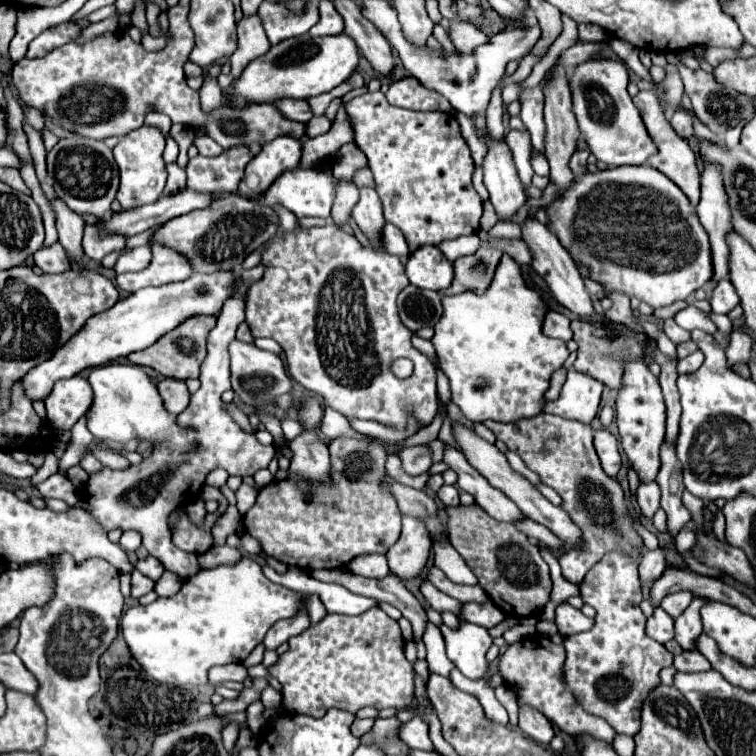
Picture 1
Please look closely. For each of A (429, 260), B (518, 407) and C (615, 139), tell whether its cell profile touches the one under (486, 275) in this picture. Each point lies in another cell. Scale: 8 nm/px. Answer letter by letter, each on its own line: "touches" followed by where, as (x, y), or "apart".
A: touches (452, 278)
B: touches (475, 292)
C: apart

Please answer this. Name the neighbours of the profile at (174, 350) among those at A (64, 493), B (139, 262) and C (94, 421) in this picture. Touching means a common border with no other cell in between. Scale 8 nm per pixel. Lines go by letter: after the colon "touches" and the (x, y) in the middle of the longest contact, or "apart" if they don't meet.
A: apart
B: apart
C: touches (141, 366)

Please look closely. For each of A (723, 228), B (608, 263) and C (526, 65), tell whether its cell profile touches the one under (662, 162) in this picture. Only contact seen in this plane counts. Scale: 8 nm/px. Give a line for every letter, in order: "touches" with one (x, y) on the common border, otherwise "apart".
A: touches (699, 186)
B: touches (673, 182)
C: apart

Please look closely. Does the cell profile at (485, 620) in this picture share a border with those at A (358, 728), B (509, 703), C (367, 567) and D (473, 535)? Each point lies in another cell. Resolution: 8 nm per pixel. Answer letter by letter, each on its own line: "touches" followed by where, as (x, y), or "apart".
A: apart
B: apart
C: apart
D: touches (499, 607)

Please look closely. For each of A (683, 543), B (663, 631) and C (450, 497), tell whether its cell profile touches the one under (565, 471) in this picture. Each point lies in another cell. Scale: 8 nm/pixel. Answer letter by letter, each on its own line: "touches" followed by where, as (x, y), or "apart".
A: apart
B: apart
C: apart

